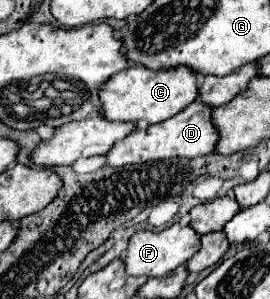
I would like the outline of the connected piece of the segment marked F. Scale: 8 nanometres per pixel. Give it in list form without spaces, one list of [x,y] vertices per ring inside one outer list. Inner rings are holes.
[[[180,222],[172,224],[170,228],[164,228],[160,232],[138,232],[130,238],[128,242],[128,250],[124,252],[124,262],[126,262],[126,270],[132,276],[148,276],[148,278],[156,278],[156,276],[164,276],[172,270],[176,270],[180,264],[186,264],[200,248],[200,236],[196,234],[194,228],[190,226],[182,226]]]

